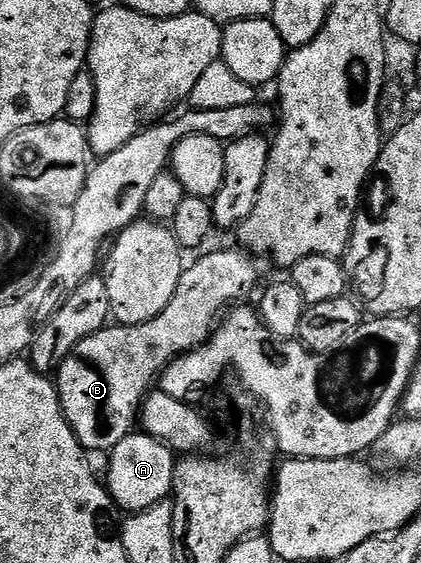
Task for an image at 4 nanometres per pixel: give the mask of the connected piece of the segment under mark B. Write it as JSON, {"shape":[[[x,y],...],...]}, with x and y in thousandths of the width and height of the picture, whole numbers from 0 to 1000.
{"shape":[[[577,444],[504,446],[477,456],[468,467],[449,465],[437,476],[416,528],[385,549],[375,563],[352,574],[328,577],[259,577],[233,591],[204,599],[176,620],[157,641],[147,641],[140,659],[131,661],[128,679],[143,707],[143,725],[166,755],[166,762],[185,776],[185,783],[211,805],[247,801],[261,805],[302,773],[325,764],[333,726],[344,709],[373,686],[380,664],[409,647],[420,631],[461,623],[504,600],[506,588],[525,572],[527,561],[546,542],[568,540],[608,510],[618,496],[618,481],[608,476],[610,462]]]}

